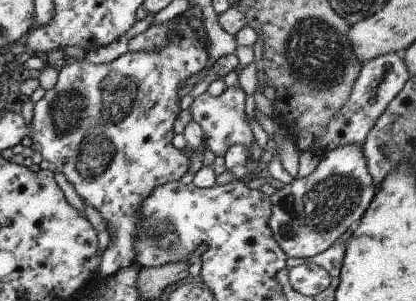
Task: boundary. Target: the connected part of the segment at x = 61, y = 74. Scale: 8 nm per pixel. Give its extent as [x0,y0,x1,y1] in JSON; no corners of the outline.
[27,24,208,279]

